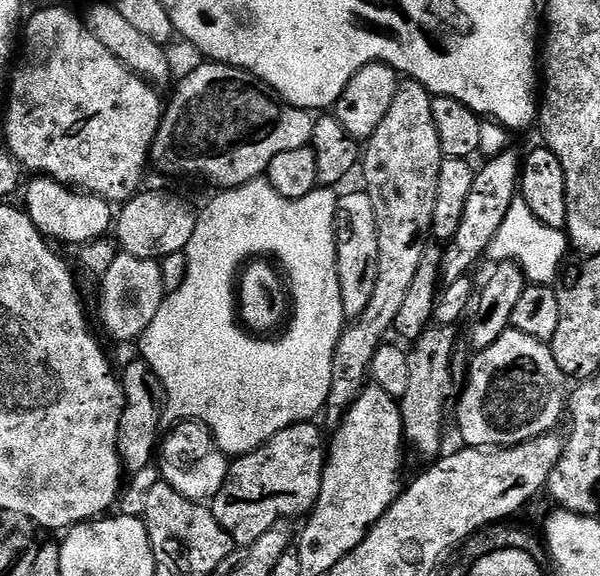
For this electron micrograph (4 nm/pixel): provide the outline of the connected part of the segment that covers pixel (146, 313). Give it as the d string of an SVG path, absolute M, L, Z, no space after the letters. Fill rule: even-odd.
M120 252L117 260L113 260L112 266L109 267L109 272L101 275L101 282L103 287L99 290L99 318L103 321L104 332L119 342L131 342L134 338L135 341L142 339L149 324L153 324L153 316L157 316L165 297L159 262L154 258L142 259L140 256Z

